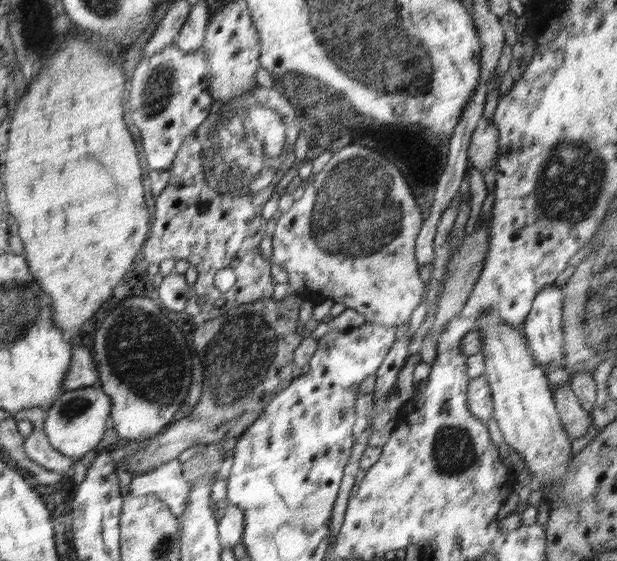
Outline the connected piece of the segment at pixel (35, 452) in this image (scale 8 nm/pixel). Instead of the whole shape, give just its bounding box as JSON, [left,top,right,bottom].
[23,429,75,473]

